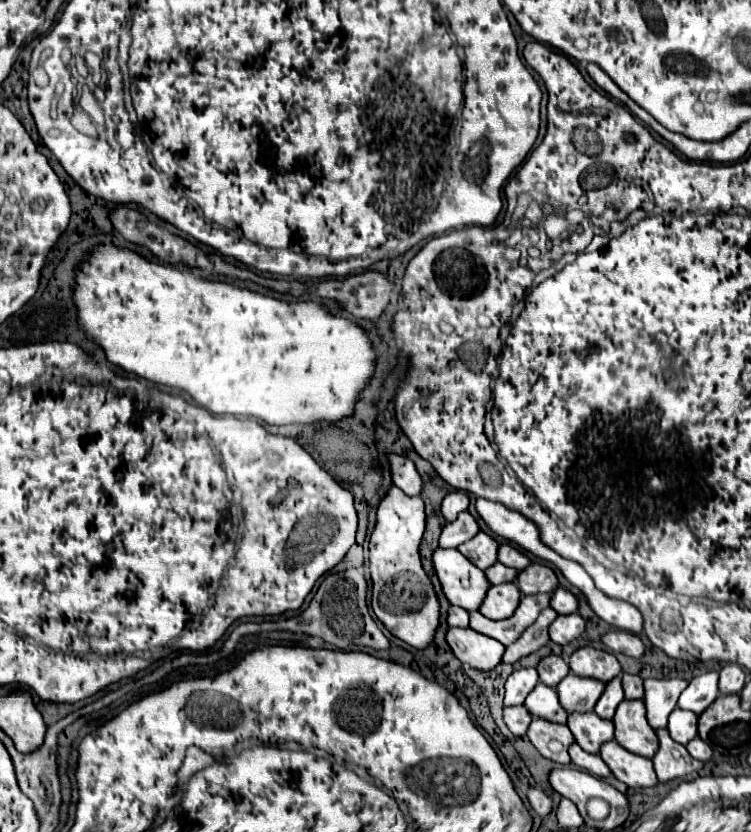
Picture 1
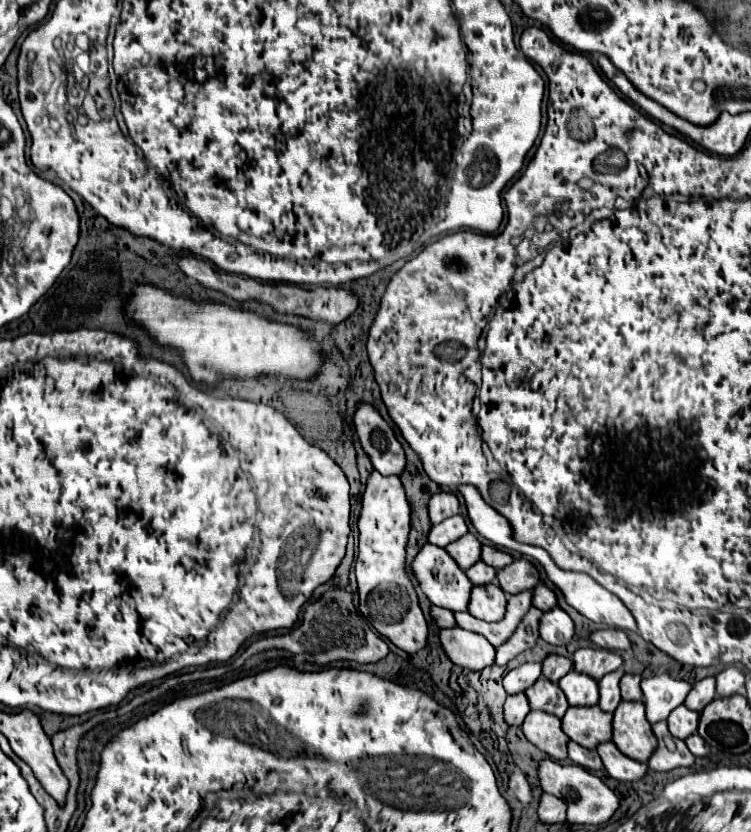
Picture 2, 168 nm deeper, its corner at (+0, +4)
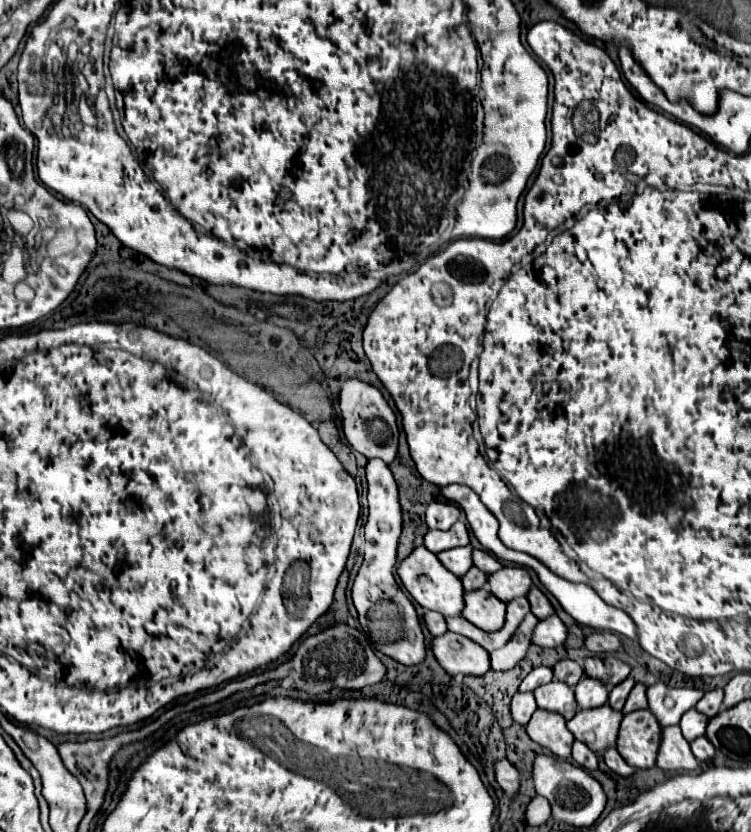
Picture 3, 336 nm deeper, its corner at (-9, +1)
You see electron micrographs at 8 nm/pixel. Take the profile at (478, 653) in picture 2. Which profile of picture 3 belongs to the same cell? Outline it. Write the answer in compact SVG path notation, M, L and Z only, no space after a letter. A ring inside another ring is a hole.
M447 631L433 639L433 653L449 675L481 675L491 669L489 653L465 635Z

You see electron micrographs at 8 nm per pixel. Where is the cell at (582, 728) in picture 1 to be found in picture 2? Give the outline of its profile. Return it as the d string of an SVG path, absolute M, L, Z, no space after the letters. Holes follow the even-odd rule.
M570 706L562 718L562 728L568 738L580 746L596 748L598 744L612 740L612 714L600 710L600 706Z

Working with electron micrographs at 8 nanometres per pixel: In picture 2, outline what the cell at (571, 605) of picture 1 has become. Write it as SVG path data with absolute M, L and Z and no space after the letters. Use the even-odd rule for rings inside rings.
M538 584L534 590L532 590L532 606L536 606L538 610L542 612L548 612L556 606L556 596L550 588L546 588L544 584Z

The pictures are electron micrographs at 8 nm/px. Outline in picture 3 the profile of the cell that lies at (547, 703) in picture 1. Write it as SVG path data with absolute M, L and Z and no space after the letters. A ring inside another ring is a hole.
M551 681L547 685L541 685L535 689L537 705L545 711L557 711L567 721L575 717L577 713L577 701L573 695L573 689L561 681Z

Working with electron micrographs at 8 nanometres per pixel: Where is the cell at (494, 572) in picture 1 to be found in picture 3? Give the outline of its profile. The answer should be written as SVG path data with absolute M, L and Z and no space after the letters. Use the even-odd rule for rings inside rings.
M471 567L467 571L467 575L461 577L461 581L463 581L463 585L465 585L467 591L473 591L473 589L479 589L479 587L485 587L487 585L487 575L481 569Z

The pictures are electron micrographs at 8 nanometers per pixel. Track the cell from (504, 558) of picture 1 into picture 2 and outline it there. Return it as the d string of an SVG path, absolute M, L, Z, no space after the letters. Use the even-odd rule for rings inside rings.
M484 544L480 560L486 562L488 566L492 566L492 568L504 568L504 566L508 566L512 562L512 556L498 550L498 548L494 548L494 546L490 546L490 544Z

